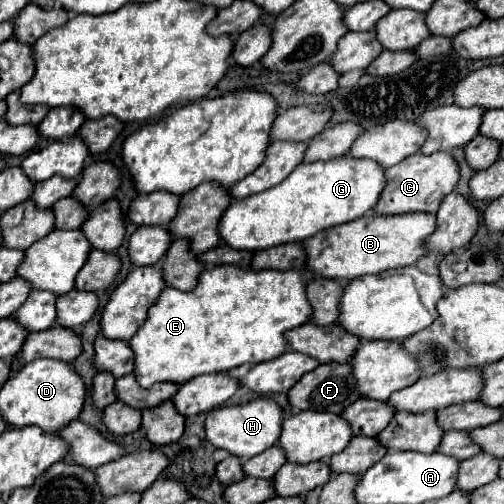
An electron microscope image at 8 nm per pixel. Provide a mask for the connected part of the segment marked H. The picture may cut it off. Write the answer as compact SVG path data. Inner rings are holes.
M259 398L241 406L221 406L211 412L207 412L205 420L205 438L211 442L215 448L227 450L231 456L237 458L253 458L273 444L277 444L279 434L281 434L281 408L269 400L269 398Z

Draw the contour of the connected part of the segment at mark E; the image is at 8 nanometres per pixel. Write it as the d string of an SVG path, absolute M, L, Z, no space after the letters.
M211 266L201 272L193 290L181 292L165 288L155 304L149 308L145 322L139 326L129 346L135 354L135 380L141 388L159 382L185 384L201 374L227 372L243 364L259 364L281 356L287 348L283 334L305 324L311 316L311 306L305 298L305 268L301 270L243 270L237 266Z

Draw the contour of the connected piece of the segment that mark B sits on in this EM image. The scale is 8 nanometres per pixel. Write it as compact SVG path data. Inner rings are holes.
M367 214L353 222L323 230L303 242L307 254L307 270L315 276L353 280L365 274L379 274L399 266L411 266L423 256L423 240L435 230L433 214L399 214L375 216Z

